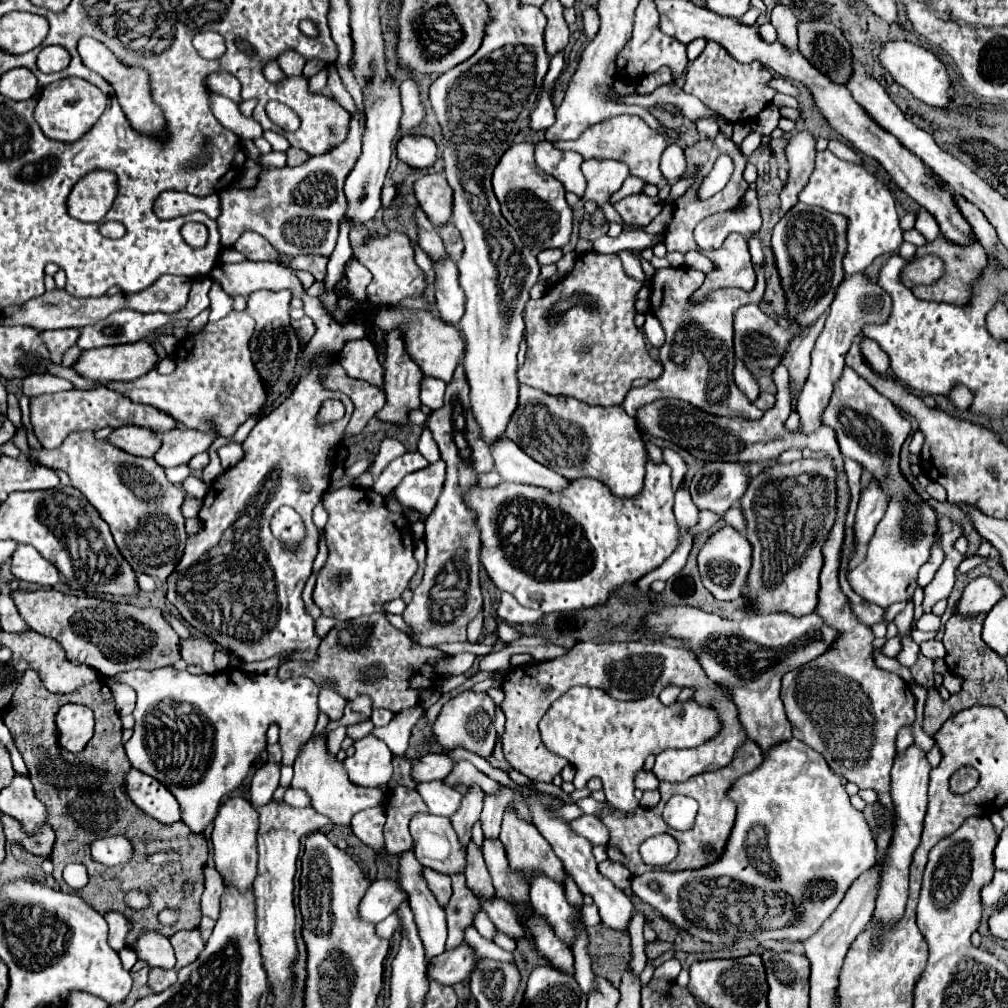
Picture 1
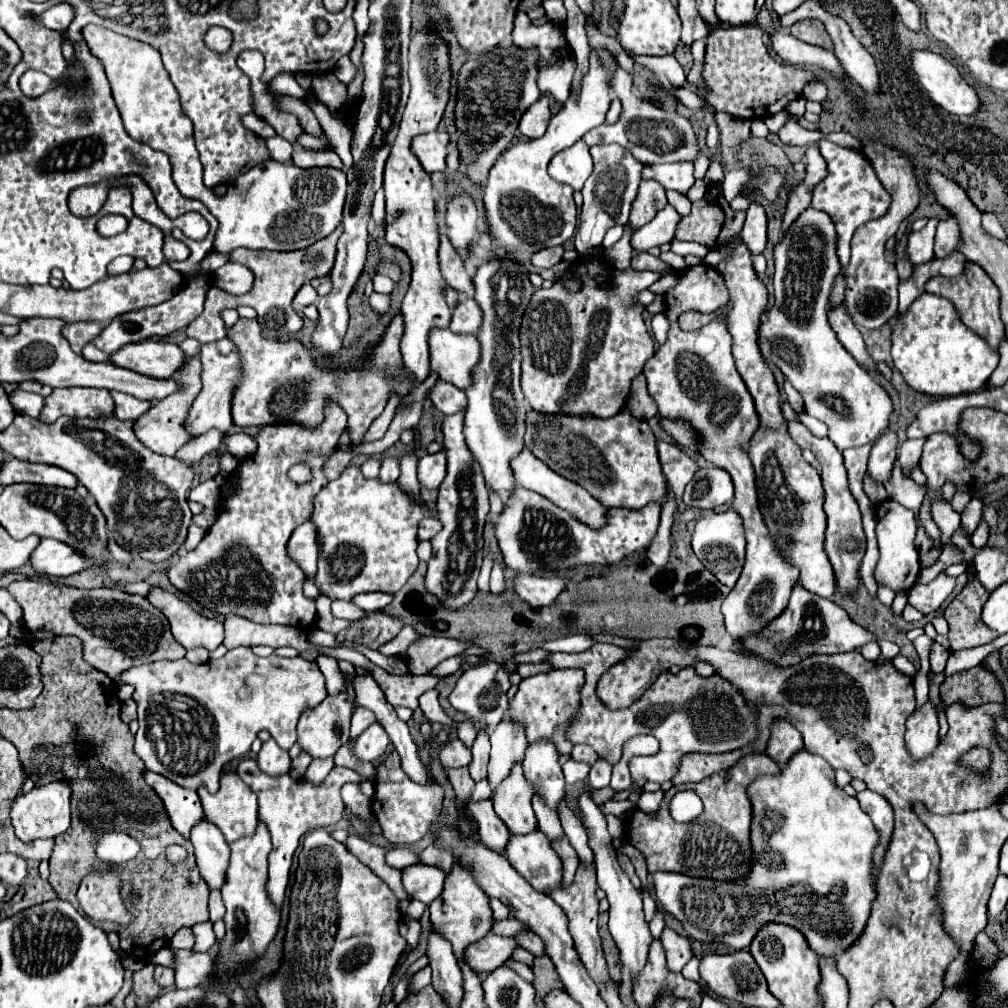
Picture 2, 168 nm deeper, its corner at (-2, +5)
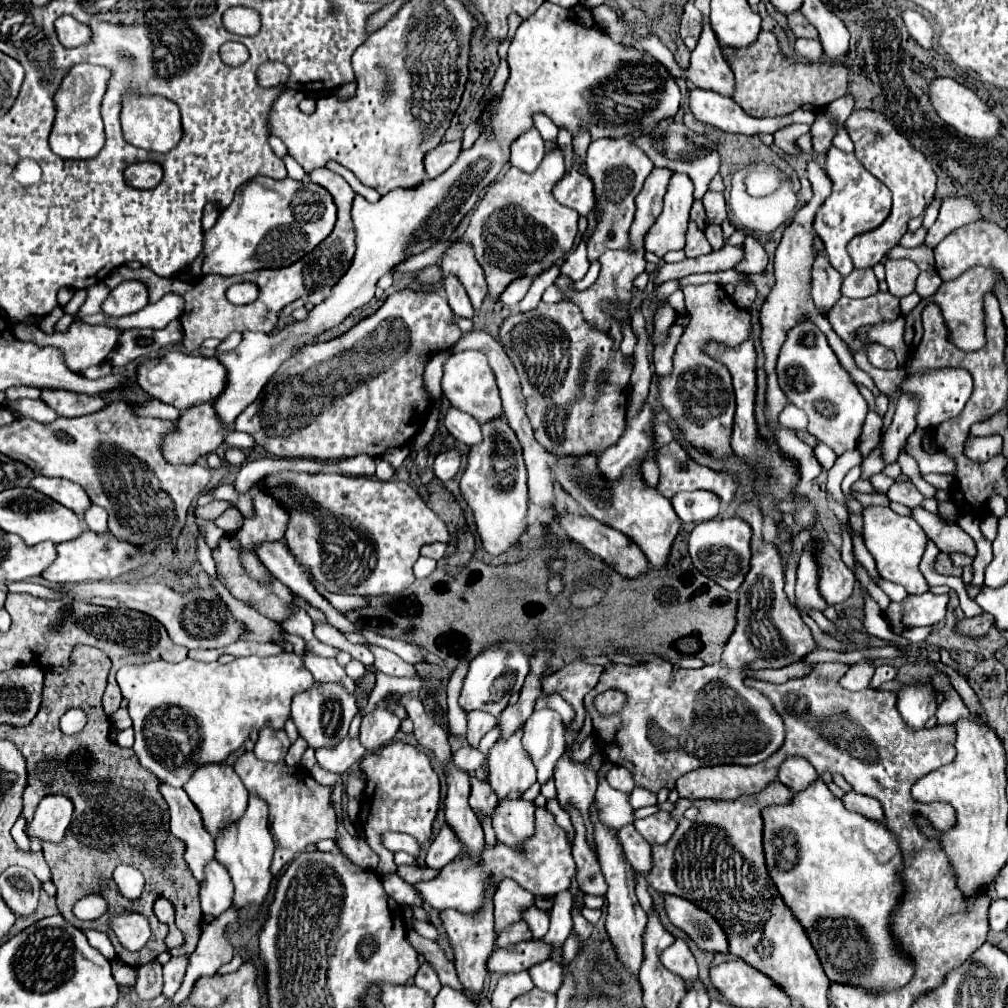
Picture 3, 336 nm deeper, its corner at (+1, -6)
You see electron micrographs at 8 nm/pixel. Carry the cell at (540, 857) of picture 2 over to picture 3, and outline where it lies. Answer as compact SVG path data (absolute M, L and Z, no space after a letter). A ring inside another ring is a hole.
M526 800L500 802L492 818L494 820L492 826L498 842L520 852L524 842L530 840L536 832L534 812L536 812L536 806Z

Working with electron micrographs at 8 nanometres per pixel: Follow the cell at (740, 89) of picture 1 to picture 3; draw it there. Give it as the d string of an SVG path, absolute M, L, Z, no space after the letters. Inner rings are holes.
M760 32L756 42L744 48L722 46L724 60L730 64L736 76L736 88L732 92L732 100L754 118L764 116L786 116L798 108L826 108L830 102L846 94L846 68L842 64L832 62L790 62L782 56L778 48L778 40L772 32Z

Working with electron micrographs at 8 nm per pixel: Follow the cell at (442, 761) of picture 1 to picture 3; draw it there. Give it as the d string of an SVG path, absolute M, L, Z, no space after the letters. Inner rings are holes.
M462 746L460 750L456 750L452 754L452 762L458 770L464 770L464 772L474 772L482 766L484 762L484 756L480 750L474 750L470 746Z

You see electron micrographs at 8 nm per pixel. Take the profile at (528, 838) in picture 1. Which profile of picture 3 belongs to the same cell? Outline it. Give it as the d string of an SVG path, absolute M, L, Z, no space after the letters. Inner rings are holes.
M518 730L504 742L498 740L490 750L488 782L498 800L516 800L536 782L534 766L526 762L520 738L522 730Z

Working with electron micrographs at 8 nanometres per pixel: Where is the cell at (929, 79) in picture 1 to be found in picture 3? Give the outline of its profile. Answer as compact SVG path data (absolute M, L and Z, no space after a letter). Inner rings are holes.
M944 76L934 78L928 86L928 96L930 96L930 102L932 102L934 110L938 112L938 116L946 124L950 124L954 130L958 130L960 134L964 134L968 138L978 138L978 140L990 140L990 138L998 136L998 130L1002 126L998 116L994 116L990 112L990 108L970 88L958 84L954 78L944 78Z

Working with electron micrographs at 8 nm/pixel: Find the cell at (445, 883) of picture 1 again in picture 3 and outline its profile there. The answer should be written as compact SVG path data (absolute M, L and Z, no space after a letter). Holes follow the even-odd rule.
M442 826L440 834L434 838L434 842L430 844L428 848L428 854L426 854L426 866L434 868L434 870L440 870L444 868L446 864L450 864L458 854L460 854L460 842L456 838L456 834L452 834L450 826Z

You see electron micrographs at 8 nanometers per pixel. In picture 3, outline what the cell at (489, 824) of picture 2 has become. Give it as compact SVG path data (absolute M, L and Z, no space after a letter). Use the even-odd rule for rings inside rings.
M470 778L472 782L472 794L470 794L470 808L474 812L480 814L488 814L492 816L496 806L498 806L498 798L494 798L494 792L490 790L490 784L478 778Z

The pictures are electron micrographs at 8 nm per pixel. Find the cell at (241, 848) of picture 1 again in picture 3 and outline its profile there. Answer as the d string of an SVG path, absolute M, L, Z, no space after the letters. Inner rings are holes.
M220 764L220 766L200 766L194 772L194 778L190 778L190 782L186 782L184 786L186 794L190 796L190 800L194 802L194 806L200 810L202 820L206 830L216 838L226 826L232 826L234 822L238 822L242 818L242 814L246 812L248 806L248 792L242 786L238 774L234 774L234 768L228 764Z

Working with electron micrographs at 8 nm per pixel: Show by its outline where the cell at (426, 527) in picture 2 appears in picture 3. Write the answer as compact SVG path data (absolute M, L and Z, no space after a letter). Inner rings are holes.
M432 542L432 544L424 544L422 550L420 550L420 554L428 556L428 558L444 558L446 550L448 550L448 544L444 544L444 542Z

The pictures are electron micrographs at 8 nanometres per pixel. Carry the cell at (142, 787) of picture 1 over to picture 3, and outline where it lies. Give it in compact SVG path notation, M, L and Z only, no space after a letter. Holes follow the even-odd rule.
M160 784L160 794L164 796L170 810L170 830L176 838L186 844L184 860L188 862L192 874L202 880L202 870L210 858L214 858L214 838L206 834L198 808L190 802L184 790Z

